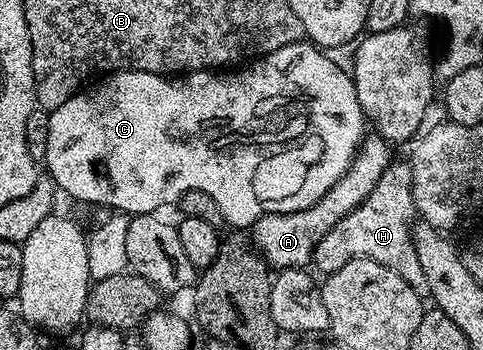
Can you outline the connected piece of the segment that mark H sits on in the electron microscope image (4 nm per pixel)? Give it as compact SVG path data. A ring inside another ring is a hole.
M391 162L379 182L375 182L375 190L367 194L367 198L347 218L340 220L332 230L319 242L313 251L312 267L318 273L328 274L335 270L343 270L347 262L367 258L371 262L379 262L387 266L387 270L395 270L415 294L428 297L427 277L423 274L423 266L419 266L419 254L415 254L413 241L413 225L417 216L416 202L413 201L413 166L412 163L397 164Z

